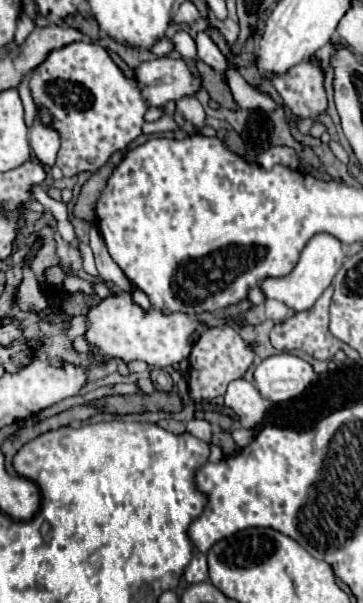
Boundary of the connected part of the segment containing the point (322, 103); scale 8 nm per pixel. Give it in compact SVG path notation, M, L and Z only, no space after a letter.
M306 59L304 63L290 67L286 73L270 77L270 81L298 119L316 119L326 113L328 103L320 61Z

